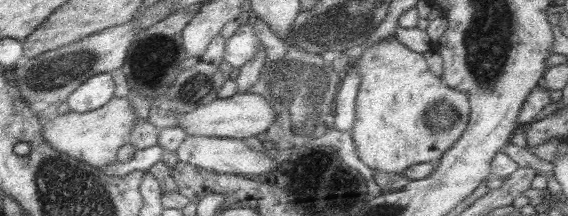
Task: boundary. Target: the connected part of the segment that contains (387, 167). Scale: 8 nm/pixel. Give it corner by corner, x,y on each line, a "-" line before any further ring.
397,36
378,39
356,58
353,70
360,77
356,97
356,114
352,139
359,159
375,171
388,174
403,173
411,165
436,163
460,138
470,120
470,101
465,93
445,85
427,66
423,53
413,51
397,40

